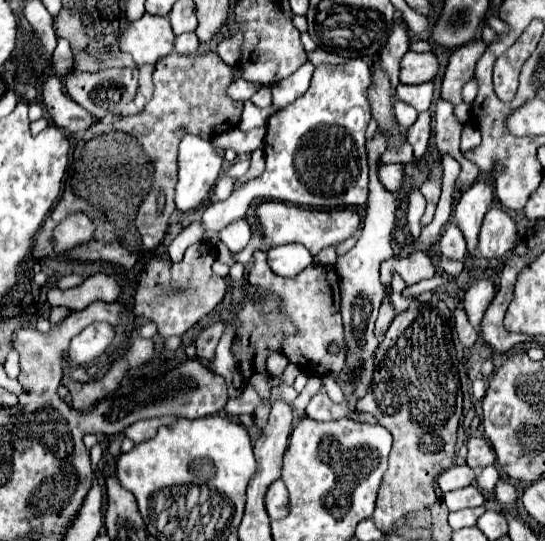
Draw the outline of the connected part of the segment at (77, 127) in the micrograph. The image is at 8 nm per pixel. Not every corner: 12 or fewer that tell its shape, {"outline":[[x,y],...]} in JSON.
{"outline":[[54,75],[42,87],[44,107],[60,129],[82,135],[92,115],[62,93]]}

